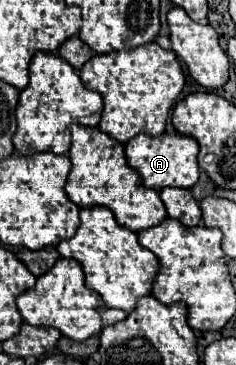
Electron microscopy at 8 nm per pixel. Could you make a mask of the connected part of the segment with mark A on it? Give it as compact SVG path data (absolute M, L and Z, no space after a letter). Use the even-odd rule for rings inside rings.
M141 134L129 140L129 144L125 144L127 164L141 176L143 184L153 190L161 190L167 186L191 188L199 180L197 154L199 154L199 144L193 138L181 134L165 134L159 138Z

